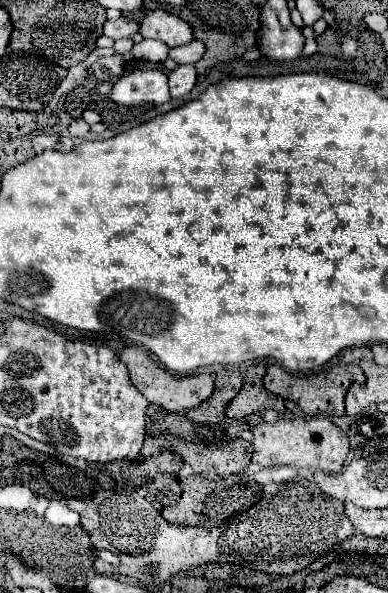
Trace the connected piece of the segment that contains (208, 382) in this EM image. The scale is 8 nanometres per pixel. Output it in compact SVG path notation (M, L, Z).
M131 347L129 351L121 353L121 361L127 365L133 385L155 405L167 409L167 411L183 411L187 407L201 405L207 397L213 393L213 377L211 373L201 375L189 375L189 377L175 377L173 373L165 371L161 365L157 365L149 353L143 347Z

